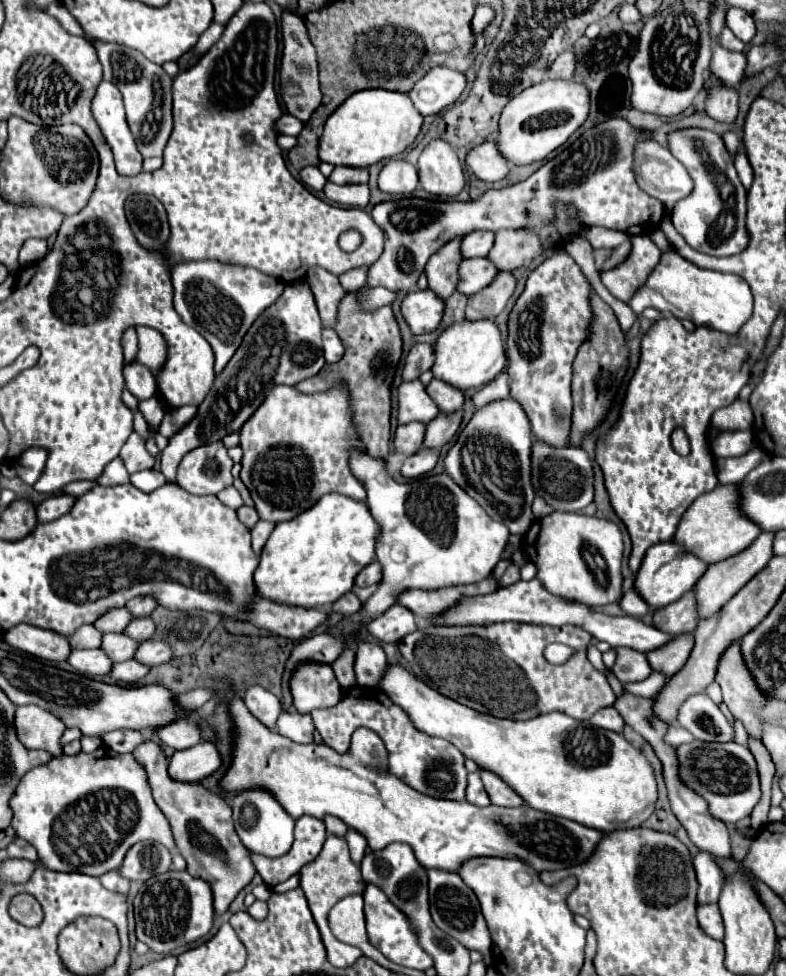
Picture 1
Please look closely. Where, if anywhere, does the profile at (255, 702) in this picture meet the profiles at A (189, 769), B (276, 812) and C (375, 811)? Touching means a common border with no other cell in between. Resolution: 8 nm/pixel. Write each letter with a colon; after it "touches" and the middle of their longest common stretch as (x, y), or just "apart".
A: apart
B: apart
C: touches (255, 716)

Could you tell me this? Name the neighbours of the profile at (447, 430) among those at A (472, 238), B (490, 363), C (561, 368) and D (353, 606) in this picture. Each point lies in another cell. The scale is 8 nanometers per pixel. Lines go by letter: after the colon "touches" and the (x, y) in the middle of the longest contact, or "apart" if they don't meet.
A: apart
B: apart
C: apart
D: apart

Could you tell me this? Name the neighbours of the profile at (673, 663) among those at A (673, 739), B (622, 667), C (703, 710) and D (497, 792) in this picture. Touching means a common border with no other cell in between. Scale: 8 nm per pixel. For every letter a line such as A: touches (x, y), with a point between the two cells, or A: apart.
A: apart
B: touches (648, 662)
C: apart
D: apart

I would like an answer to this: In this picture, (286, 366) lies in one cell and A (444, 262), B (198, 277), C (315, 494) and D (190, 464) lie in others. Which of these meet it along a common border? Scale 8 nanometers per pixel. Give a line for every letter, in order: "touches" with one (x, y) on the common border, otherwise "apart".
A: apart
B: touches (249, 328)
C: touches (263, 401)
D: touches (189, 451)

